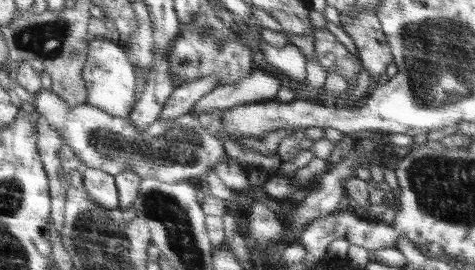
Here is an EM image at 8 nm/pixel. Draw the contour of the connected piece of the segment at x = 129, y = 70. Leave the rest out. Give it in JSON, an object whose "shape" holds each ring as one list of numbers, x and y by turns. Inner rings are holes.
{"shape":[[95,38,89,43,87,61,82,78,87,88,86,103,103,109,110,115,126,117,136,106,140,93,139,76,135,66,129,61,129,55,119,44,118,38]]}

